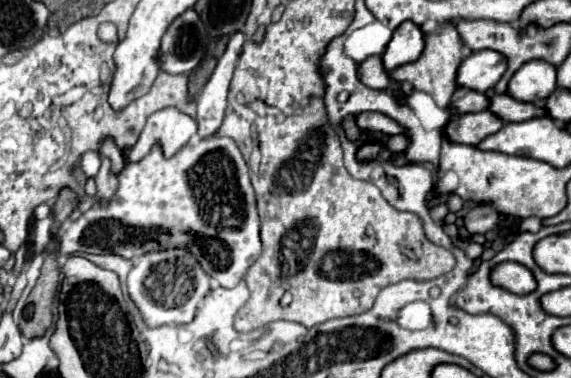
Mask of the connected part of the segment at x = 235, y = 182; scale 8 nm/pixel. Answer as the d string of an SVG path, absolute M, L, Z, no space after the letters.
M212 136L202 138L198 144L186 144L172 158L164 158L160 144L154 144L140 162L128 162L124 166L118 176L118 190L108 202L94 202L94 206L74 220L66 232L61 226L56 240L60 243L58 254L62 256L116 254L132 260L164 248L188 248L204 272L218 280L222 288L234 288L262 252L260 218L254 188L250 184L250 172L240 148L228 136Z

